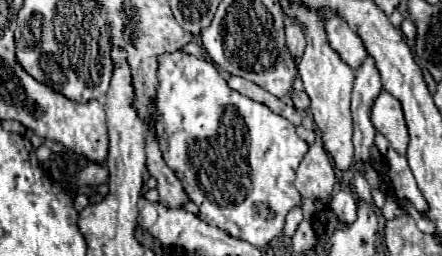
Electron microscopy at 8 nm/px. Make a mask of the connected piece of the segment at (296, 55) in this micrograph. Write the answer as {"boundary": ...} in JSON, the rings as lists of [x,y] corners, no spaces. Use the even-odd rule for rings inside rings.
{"boundary":[[[293,23],[287,25],[285,29],[287,29],[287,49],[289,49],[291,57],[293,57],[295,61],[299,61],[301,55],[303,55],[303,49],[305,49],[303,31],[301,31],[301,27],[297,27],[297,25],[293,25]]]}

